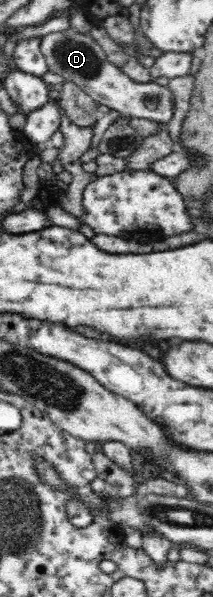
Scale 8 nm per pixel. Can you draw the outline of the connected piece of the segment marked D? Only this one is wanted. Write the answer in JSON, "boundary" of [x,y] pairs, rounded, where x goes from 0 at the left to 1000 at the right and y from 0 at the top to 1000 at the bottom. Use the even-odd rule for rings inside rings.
{"boundary":[[[338,49],[239,54],[192,62],[192,84],[221,107],[221,119],[282,126],[305,136],[357,139],[460,174],[502,176],[559,191],[643,199],[681,199],[756,208],[793,206],[822,189],[822,152],[723,137],[643,139],[540,107],[512,106],[484,82],[437,62],[352,55]]]}

